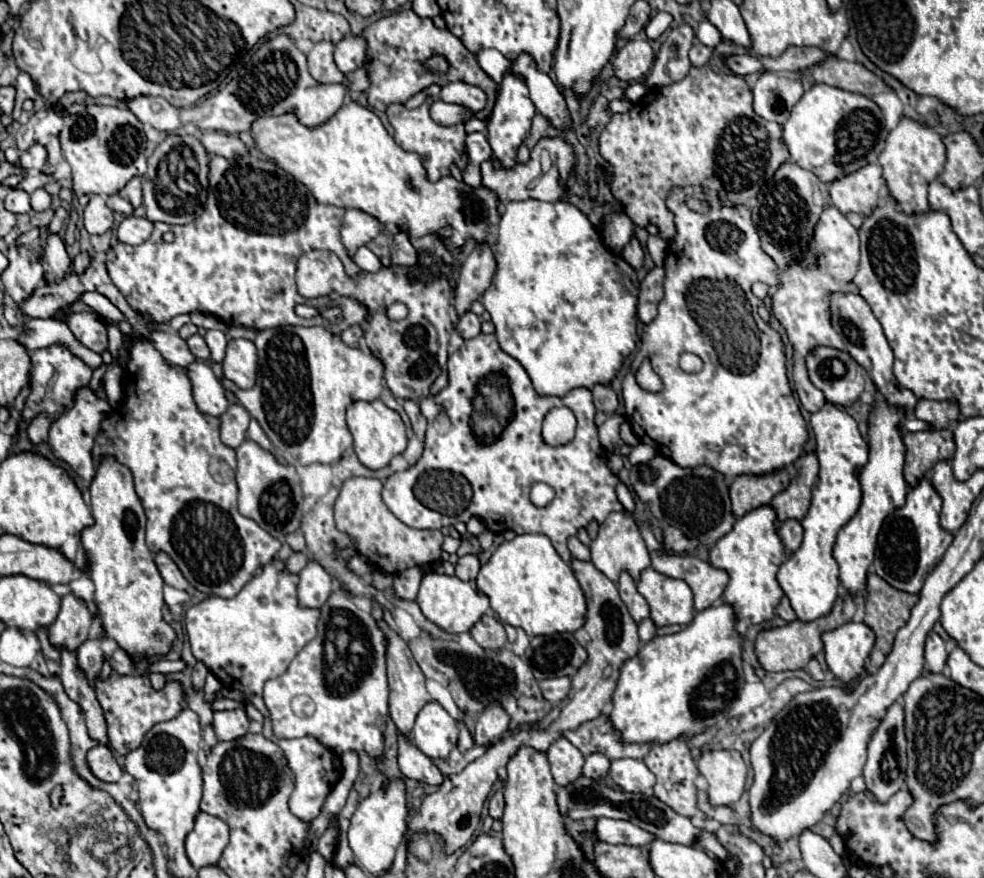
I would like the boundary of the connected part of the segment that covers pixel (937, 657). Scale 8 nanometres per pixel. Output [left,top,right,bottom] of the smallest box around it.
[924,631,948,673]

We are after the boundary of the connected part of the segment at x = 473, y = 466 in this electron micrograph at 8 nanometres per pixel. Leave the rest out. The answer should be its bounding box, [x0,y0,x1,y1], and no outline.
[382,335,626,563]

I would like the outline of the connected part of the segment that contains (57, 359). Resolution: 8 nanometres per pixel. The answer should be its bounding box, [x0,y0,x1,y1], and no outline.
[18,345,92,431]

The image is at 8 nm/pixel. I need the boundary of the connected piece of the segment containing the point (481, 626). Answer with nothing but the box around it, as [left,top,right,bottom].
[470,615,508,651]

